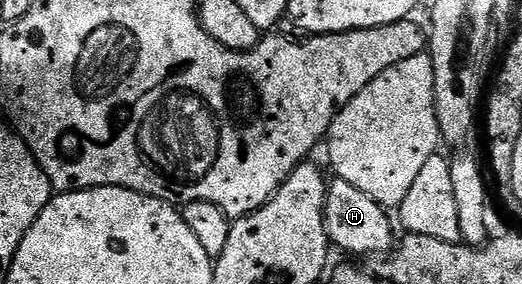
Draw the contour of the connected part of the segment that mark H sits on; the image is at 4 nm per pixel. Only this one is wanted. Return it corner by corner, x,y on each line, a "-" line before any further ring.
339,178
333,179
328,186
328,193
324,199
324,229
328,232
329,241
333,245
336,244
344,252
353,252
356,256
376,256
387,254
394,247
394,239
392,240
392,224
394,228
394,220
389,213
379,204
374,202
374,198
370,198
370,194
362,194
362,190
358,190
358,186
350,186
350,182

